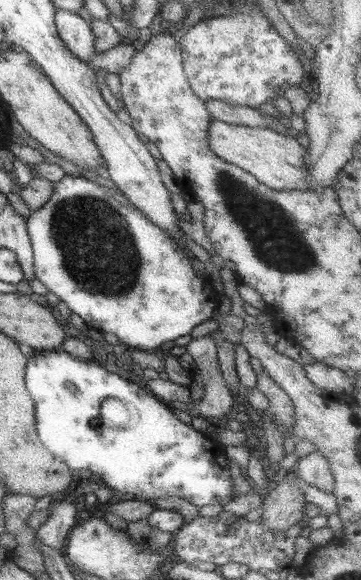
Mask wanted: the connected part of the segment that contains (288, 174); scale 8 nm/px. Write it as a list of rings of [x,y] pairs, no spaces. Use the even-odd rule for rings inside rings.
[[[212,117],[208,128],[208,141],[211,151],[216,155],[249,172],[256,180],[268,188],[278,191],[309,190],[309,172],[305,159],[306,149],[295,138],[279,134],[269,128],[250,128],[234,126]]]

